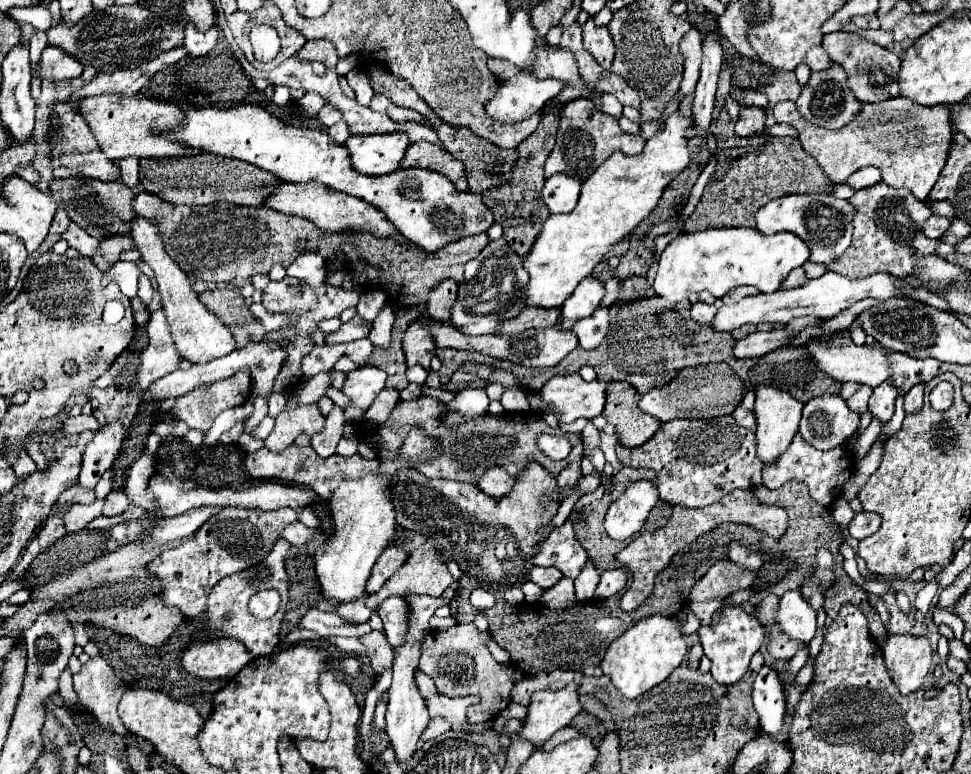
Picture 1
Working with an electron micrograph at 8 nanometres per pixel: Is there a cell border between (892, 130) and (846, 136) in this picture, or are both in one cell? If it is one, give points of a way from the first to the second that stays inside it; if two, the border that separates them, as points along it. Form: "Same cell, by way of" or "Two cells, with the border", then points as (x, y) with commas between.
Same cell, by way of (859, 139)

